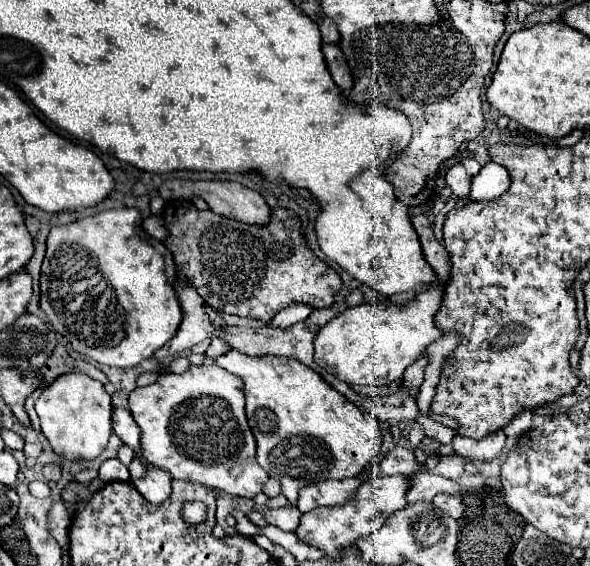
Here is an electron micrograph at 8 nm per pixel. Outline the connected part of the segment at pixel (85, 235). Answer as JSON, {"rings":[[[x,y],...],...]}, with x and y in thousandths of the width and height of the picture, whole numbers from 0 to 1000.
{"rings":[[[207,366],[207,369],[186,369],[186,373],[153,380],[139,390],[129,390],[129,394],[119,394],[119,398],[88,401],[85,415],[81,415],[78,454],[75,454],[71,479],[68,479],[68,546],[78,553],[92,585],[108,592],[125,620],[132,620],[142,631],[153,631],[166,641],[186,645],[186,648],[231,648],[237,638],[258,631],[275,610],[281,610],[298,592],[298,585],[305,578],[305,567],[308,567],[308,546],[305,546],[305,535],[302,535],[302,525],[298,525],[298,514],[295,514],[298,468],[295,468],[292,447],[285,443],[285,436],[278,429],[268,429],[264,422],[251,419],[247,408],[237,398],[241,398],[237,373],[227,369],[227,366]]]}

